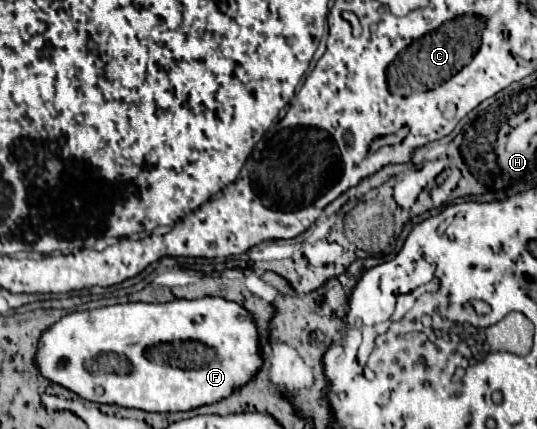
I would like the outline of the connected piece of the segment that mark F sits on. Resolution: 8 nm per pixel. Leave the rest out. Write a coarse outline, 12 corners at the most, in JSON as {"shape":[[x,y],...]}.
{"shape":[[224,298],[66,314],[42,376],[86,400],[188,412],[264,364]]}

